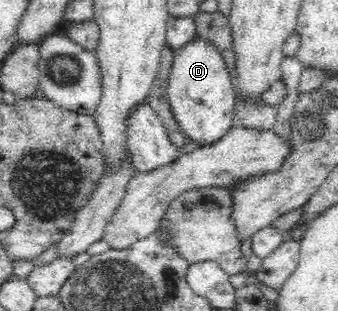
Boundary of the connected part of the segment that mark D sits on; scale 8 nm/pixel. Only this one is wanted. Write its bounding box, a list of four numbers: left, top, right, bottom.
[167,36,238,146]

